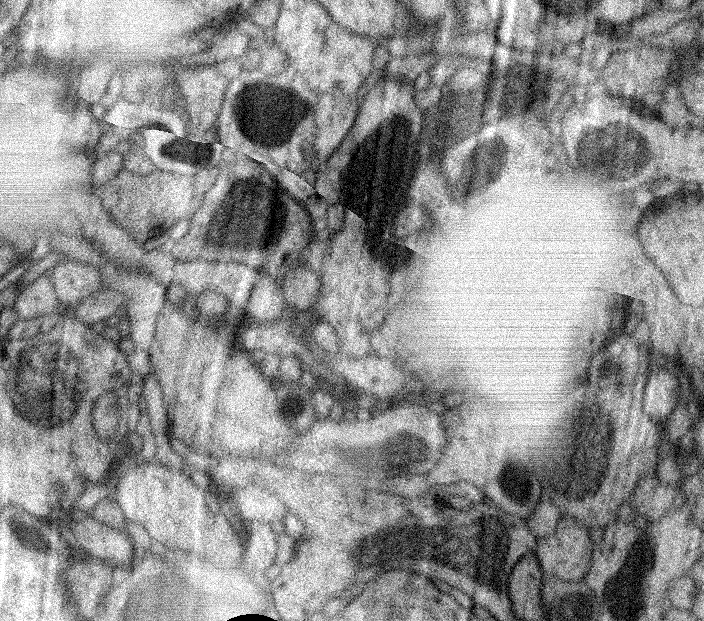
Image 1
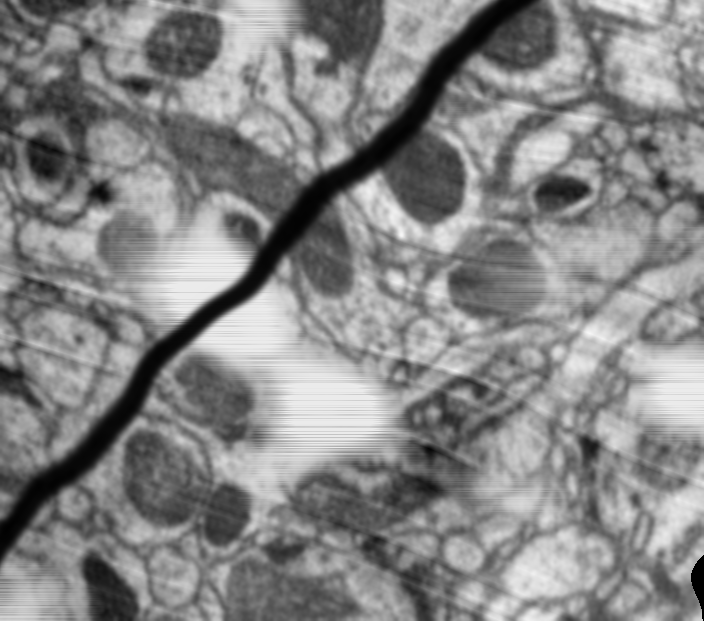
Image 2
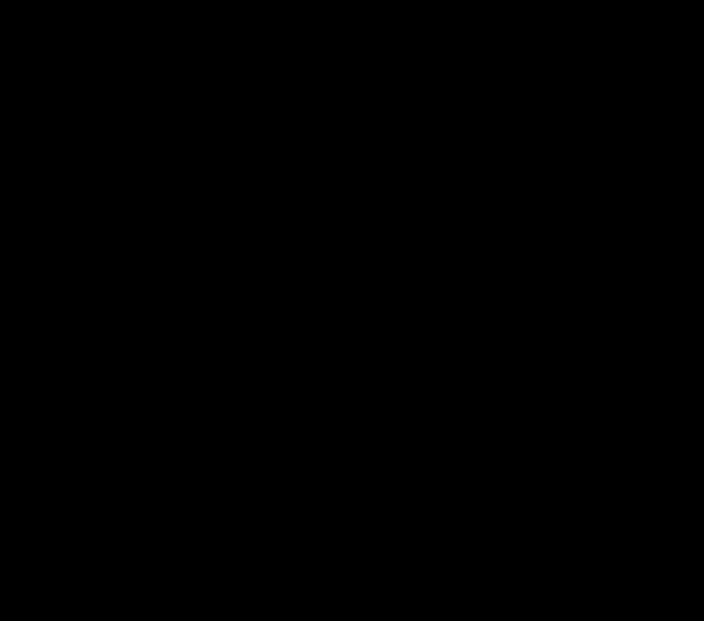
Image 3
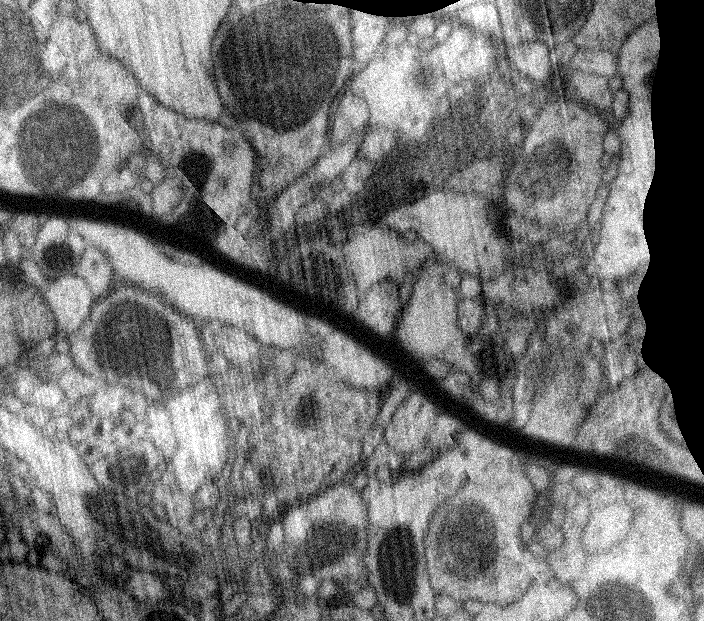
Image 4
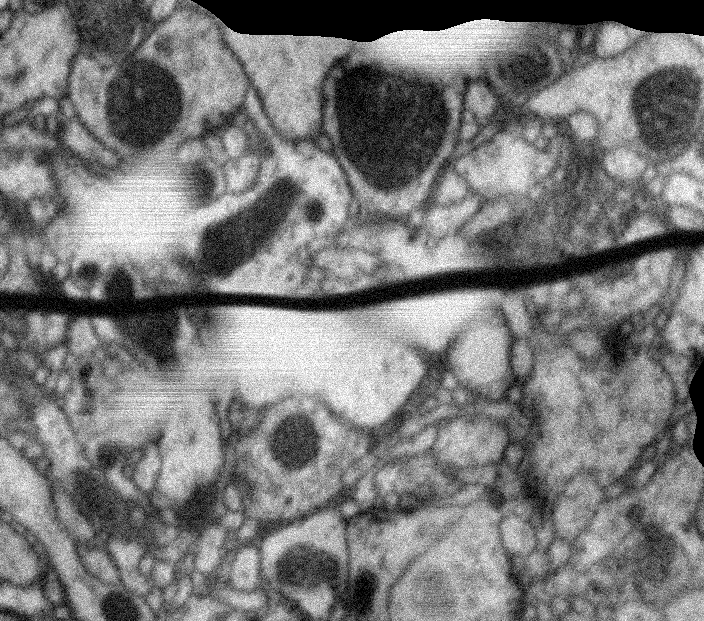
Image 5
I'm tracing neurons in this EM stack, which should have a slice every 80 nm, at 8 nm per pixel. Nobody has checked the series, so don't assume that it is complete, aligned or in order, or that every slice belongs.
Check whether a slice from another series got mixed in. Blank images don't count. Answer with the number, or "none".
none

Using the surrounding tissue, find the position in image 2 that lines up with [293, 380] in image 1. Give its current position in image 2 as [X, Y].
[423, 429]

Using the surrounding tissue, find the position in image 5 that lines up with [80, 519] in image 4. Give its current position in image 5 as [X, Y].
[59, 487]

